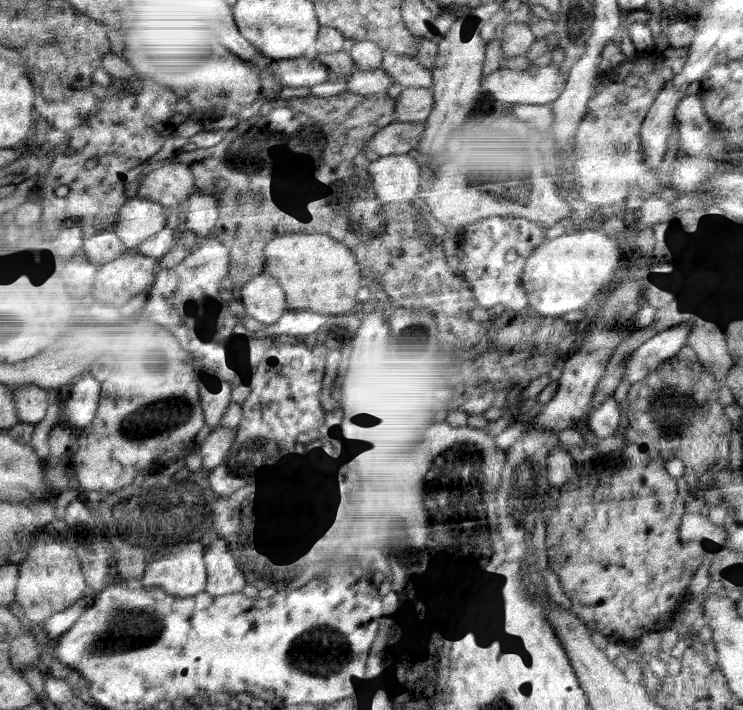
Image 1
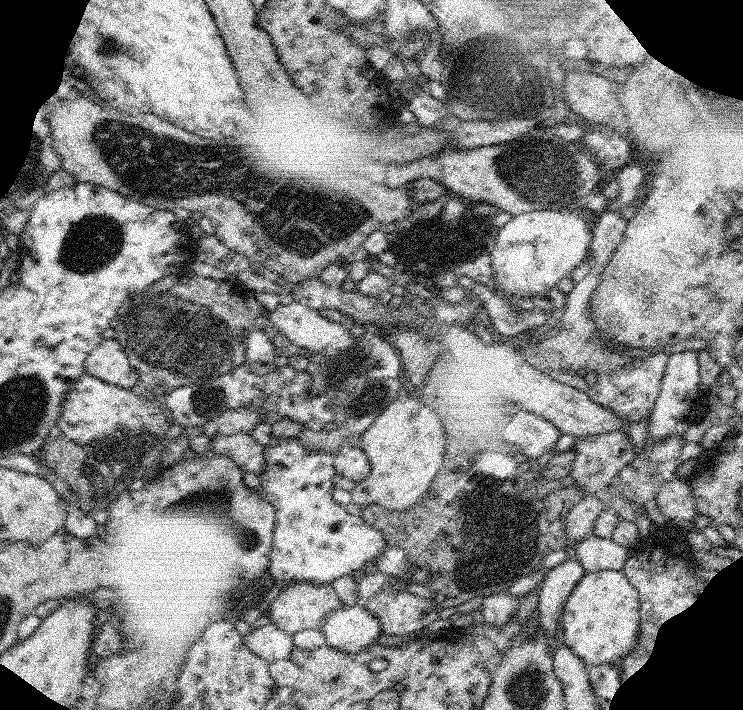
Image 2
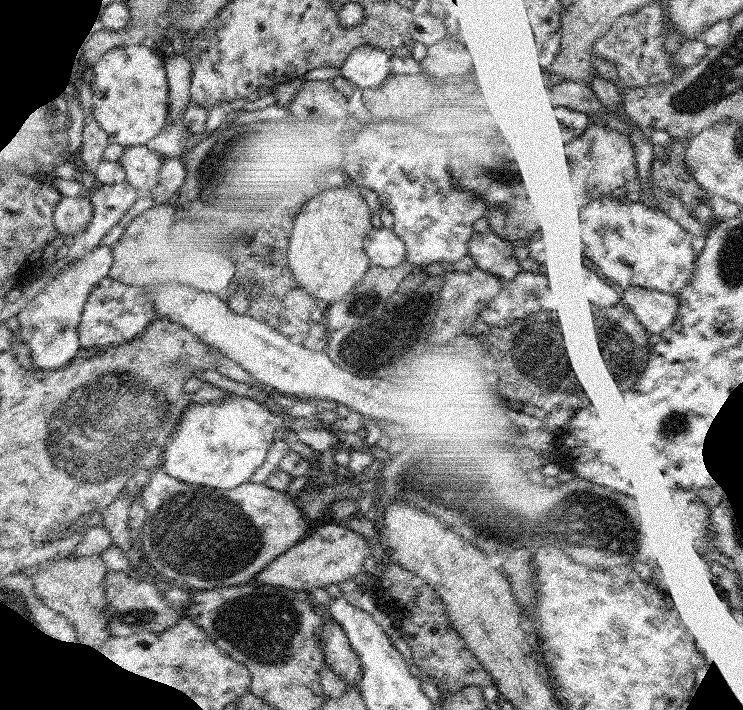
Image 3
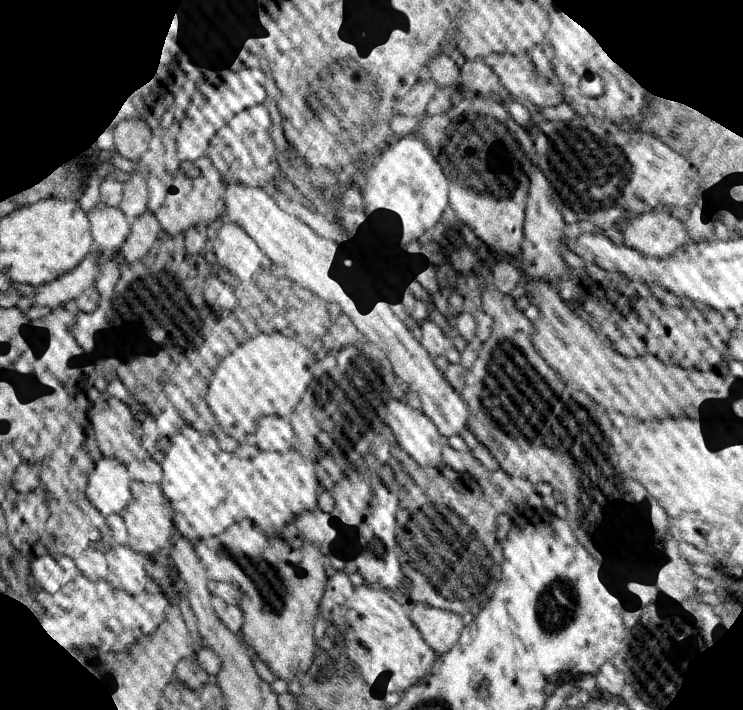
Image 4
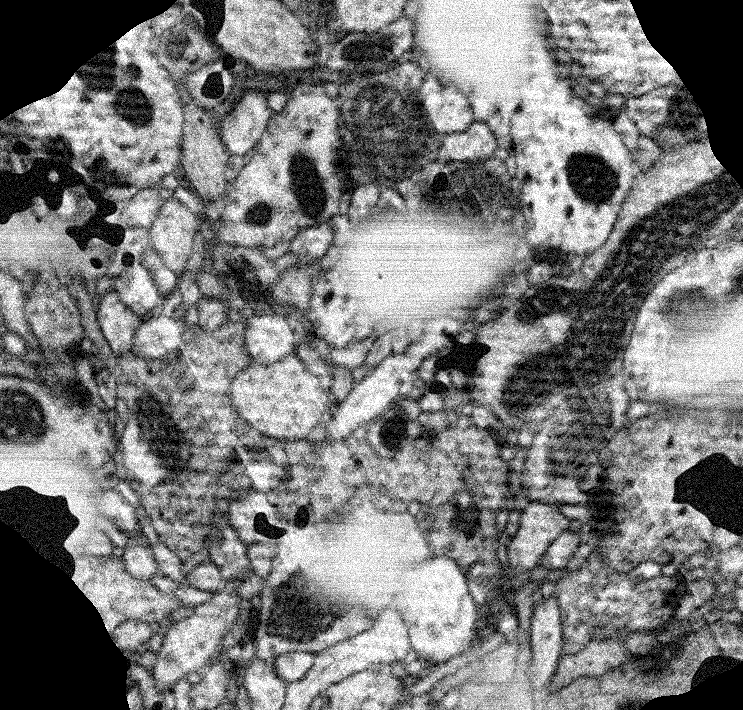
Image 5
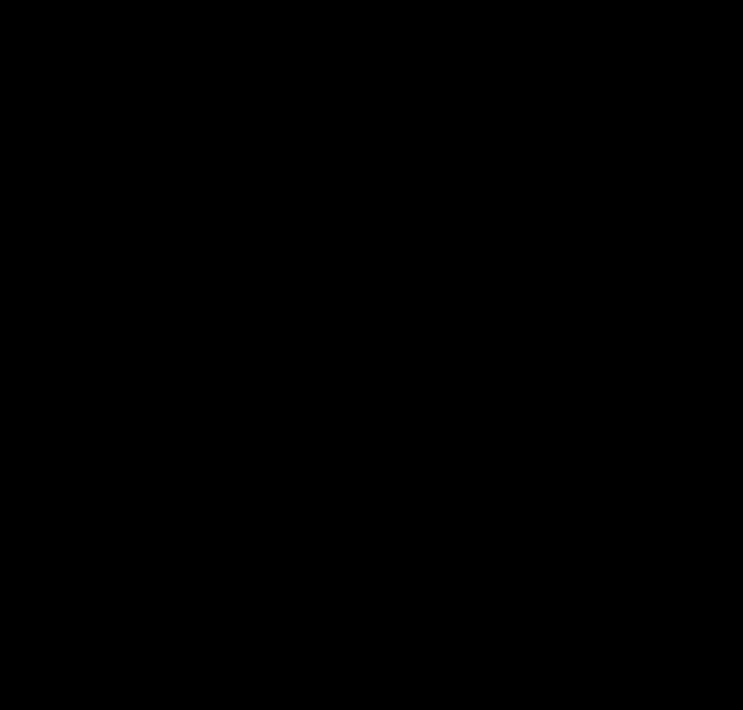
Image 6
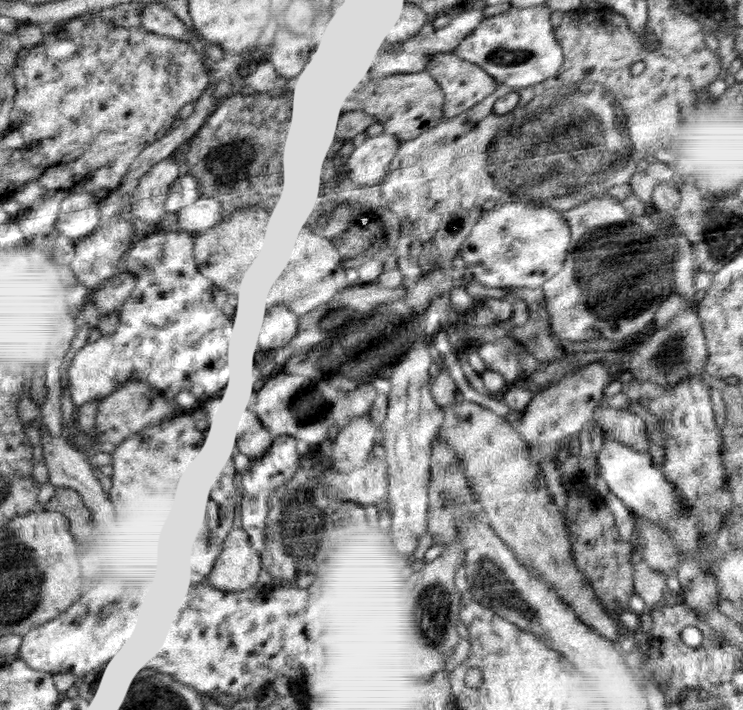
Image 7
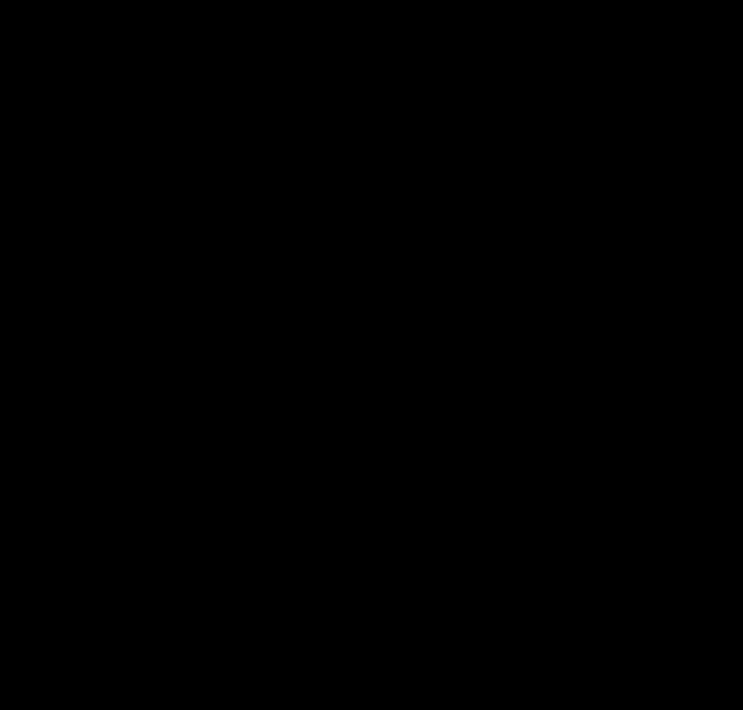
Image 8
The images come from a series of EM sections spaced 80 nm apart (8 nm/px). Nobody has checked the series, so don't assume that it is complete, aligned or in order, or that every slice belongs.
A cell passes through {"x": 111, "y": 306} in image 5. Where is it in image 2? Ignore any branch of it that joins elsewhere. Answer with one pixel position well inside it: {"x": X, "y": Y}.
{"x": 398, "y": 614}

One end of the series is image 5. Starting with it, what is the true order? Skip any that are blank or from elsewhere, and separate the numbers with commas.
5, 1, 2, 4, 3, 7

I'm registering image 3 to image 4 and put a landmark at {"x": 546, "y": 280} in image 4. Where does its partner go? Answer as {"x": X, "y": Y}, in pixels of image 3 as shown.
{"x": 350, "y": 548}

